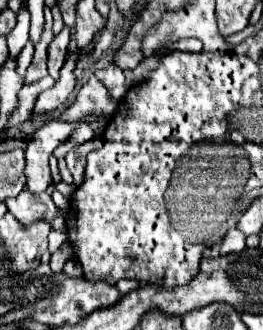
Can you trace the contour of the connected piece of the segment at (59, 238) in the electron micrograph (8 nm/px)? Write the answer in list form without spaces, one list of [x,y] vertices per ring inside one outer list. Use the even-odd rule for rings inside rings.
[[[52,229],[48,236],[48,249],[50,252],[56,252],[58,248],[67,240],[67,233],[65,230]]]

